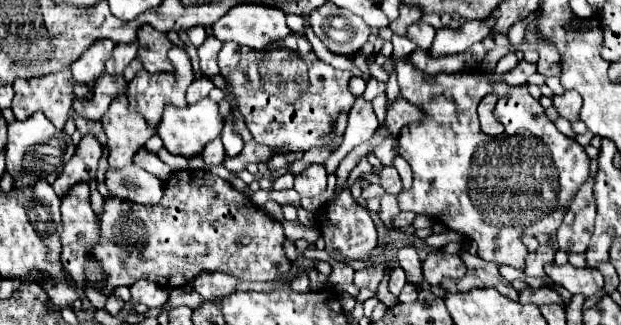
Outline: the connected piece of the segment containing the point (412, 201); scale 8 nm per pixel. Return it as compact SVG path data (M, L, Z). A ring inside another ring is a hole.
M509 52L497 63L495 70L473 74L437 74L429 76L417 70L407 58L401 58L395 64L397 84L401 96L415 104L425 118L401 128L397 136L397 152L409 162L413 170L413 186L409 190L399 192L397 204L401 210L409 210L415 214L427 214L431 218L439 218L447 228L467 234L471 240L479 244L479 256L483 260L491 260L497 264L505 264L517 270L525 267L528 250L521 244L521 234L555 234L563 222L563 216L577 194L577 186L581 186L589 176L589 158L575 140L557 132L555 124L549 122L543 114L543 106L527 92L513 86L505 96L497 100L497 118L505 124L505 136L531 136L531 148L497 148L497 142L481 132L477 106L479 102L493 92L492 82L504 82L504 74L513 69L519 62L515 52Z

